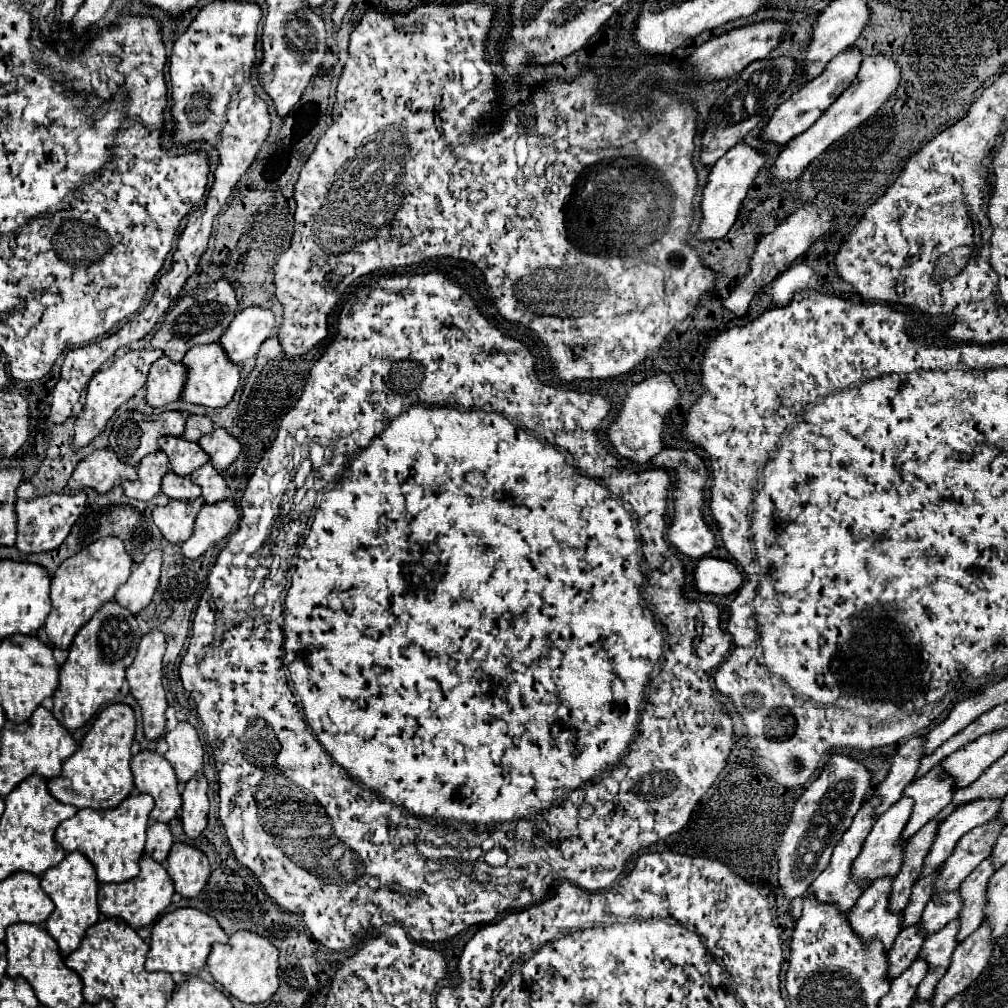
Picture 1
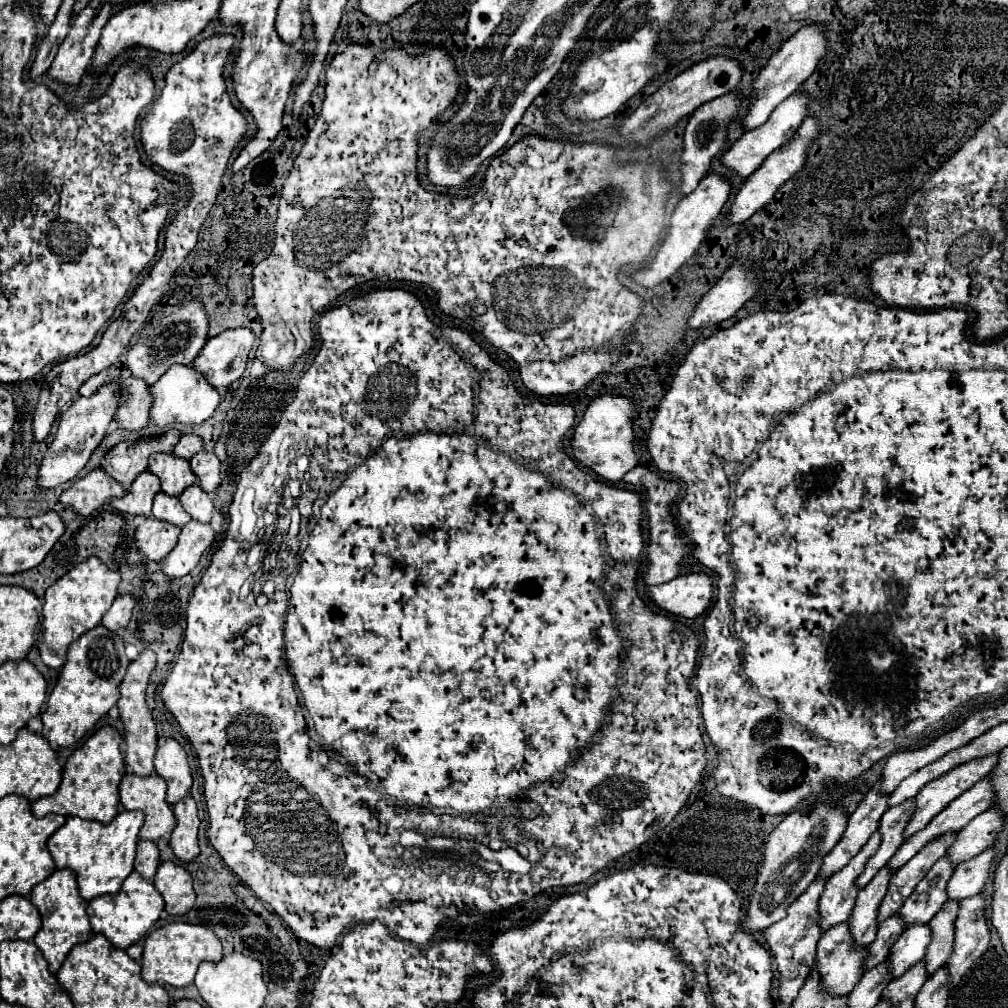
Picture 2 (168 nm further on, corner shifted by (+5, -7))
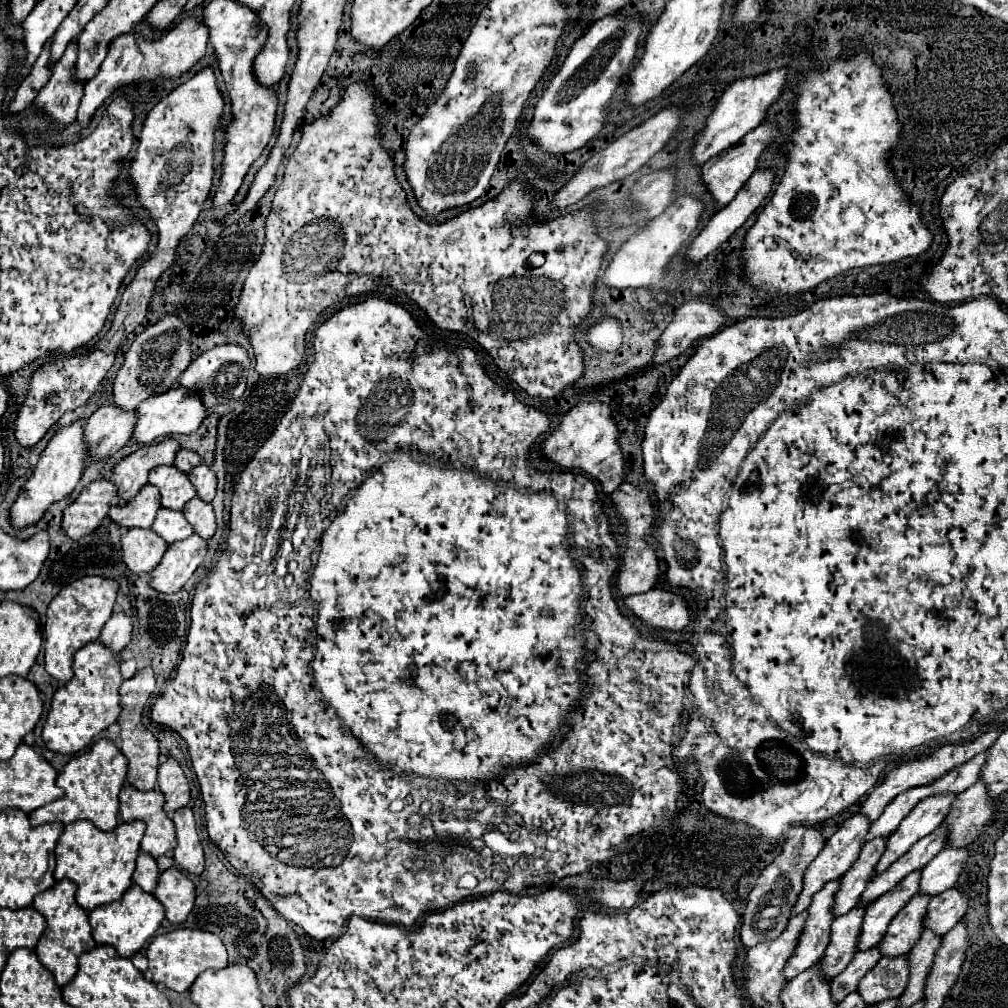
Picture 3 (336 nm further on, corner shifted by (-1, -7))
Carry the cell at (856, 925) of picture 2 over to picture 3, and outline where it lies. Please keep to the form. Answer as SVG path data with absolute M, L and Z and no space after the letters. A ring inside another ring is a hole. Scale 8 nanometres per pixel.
M858 904L848 914L842 914L832 922L830 944L820 960L822 972L828 978L838 976L854 958L858 950L858 930L862 928L862 918L866 914L866 908L868 906Z

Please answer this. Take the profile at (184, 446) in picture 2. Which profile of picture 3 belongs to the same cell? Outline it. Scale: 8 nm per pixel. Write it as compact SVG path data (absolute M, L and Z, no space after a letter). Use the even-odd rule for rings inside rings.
M178 450L176 454L176 462L174 466L182 472L190 472L194 466L198 466L202 462L202 458L198 458L198 454L194 454L192 450Z

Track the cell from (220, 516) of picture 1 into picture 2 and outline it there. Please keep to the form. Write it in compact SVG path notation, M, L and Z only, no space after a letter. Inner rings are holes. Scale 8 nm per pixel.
M192 520L182 528L174 550L160 562L162 572L168 578L182 578L190 574L198 566L202 552L212 544L212 540L214 530L210 528L210 524L200 524Z

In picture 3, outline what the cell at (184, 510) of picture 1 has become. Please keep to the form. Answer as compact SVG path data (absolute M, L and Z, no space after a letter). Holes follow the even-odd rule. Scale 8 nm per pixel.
M132 528L122 536L122 560L136 574L154 570L166 548L166 542L162 542L150 528Z

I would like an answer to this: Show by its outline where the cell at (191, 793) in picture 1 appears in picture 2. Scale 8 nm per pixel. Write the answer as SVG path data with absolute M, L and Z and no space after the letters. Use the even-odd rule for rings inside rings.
M188 794L178 804L174 804L174 816L176 816L176 828L170 838L170 848L174 850L176 858L182 862L192 862L198 854L198 810L194 798Z

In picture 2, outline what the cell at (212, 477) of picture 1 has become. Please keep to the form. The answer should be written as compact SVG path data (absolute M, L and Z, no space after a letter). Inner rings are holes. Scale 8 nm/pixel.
M196 484L190 486L188 490L184 490L180 496L178 496L182 508L192 516L192 520L198 520L202 524L210 522L212 518L212 512L214 512L214 504L210 500L208 494L204 494L204 490L200 490Z

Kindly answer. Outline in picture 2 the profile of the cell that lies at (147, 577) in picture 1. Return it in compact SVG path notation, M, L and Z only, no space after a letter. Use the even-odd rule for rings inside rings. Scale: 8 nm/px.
M118 596L114 600L114 604L108 608L108 612L102 618L102 626L108 630L122 630L128 626L130 616L132 616L132 608L134 608L134 598L132 596Z

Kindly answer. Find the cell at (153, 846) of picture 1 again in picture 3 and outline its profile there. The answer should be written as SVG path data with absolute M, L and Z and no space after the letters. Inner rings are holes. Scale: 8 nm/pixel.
M140 852L138 856L138 862L136 862L136 872L132 876L134 884L138 884L142 890L146 892L152 892L156 888L156 880L160 876L160 870L158 870L158 864L156 860L146 854L146 852Z

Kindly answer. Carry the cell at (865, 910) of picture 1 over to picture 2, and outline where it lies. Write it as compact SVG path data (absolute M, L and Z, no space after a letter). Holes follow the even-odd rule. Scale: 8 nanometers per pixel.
M846 922L822 934L814 962L820 986L832 996L846 996L862 976L864 954L866 948L852 946L852 934L848 934Z

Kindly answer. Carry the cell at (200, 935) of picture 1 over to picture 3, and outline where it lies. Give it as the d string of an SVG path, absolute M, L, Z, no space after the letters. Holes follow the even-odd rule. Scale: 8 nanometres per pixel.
M176 928L168 934L156 936L148 950L148 972L152 982L162 982L166 988L176 990L176 992L186 992L194 984L196 976L208 968L224 968L228 964L228 954L226 946L218 938L218 934L204 932L204 930L192 930L192 928Z

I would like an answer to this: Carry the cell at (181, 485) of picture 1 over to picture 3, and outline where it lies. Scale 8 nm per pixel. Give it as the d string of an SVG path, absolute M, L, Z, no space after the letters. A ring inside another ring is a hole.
M164 506L158 510L158 516L152 524L152 530L170 544L184 540L194 532L194 528L190 528L190 524L186 522L186 518L180 510L166 510Z

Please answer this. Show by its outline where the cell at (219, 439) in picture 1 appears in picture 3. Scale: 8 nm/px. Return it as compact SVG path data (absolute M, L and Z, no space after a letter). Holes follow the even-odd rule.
M200 464L200 466L194 466L194 470L190 470L188 476L190 476L190 482L194 482L198 496L204 502L212 502L212 498L216 496L216 474L214 474L214 470L206 464Z

